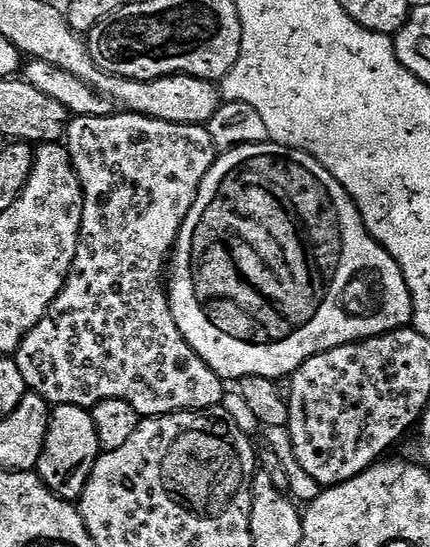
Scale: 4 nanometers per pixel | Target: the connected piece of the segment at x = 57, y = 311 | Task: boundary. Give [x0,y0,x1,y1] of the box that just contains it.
[16,113,224,417]

